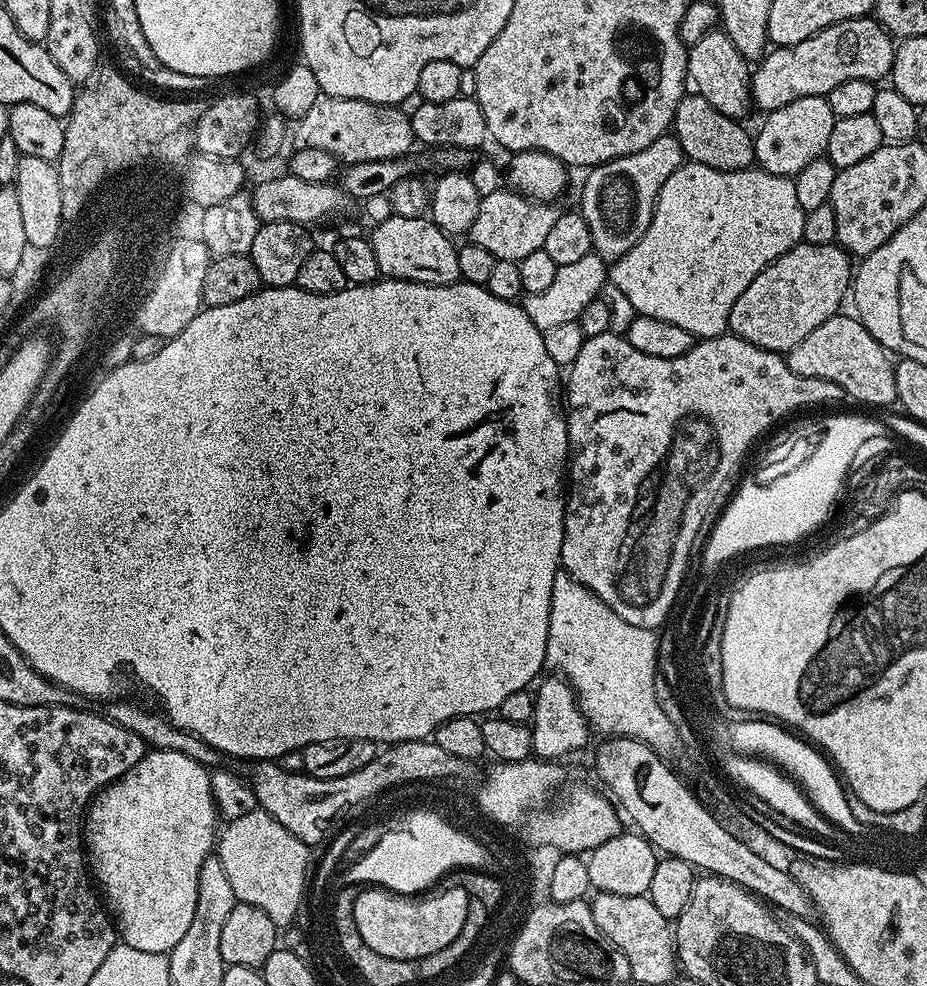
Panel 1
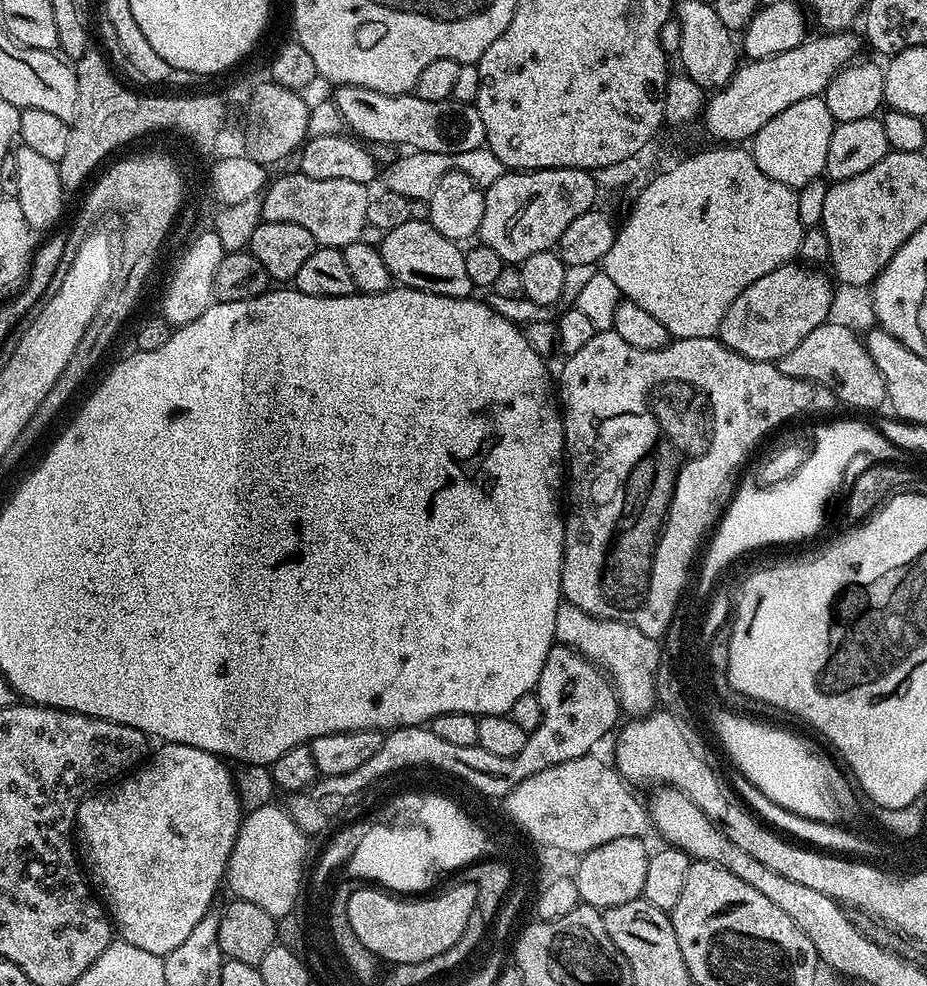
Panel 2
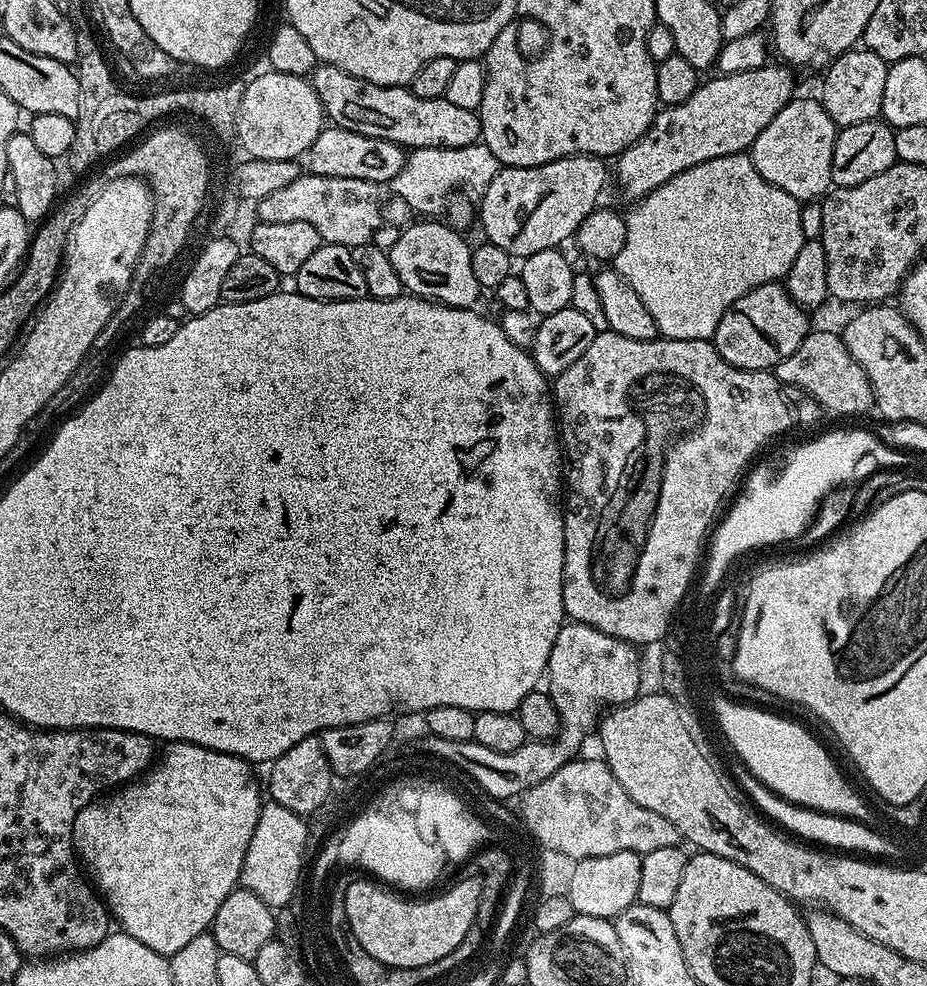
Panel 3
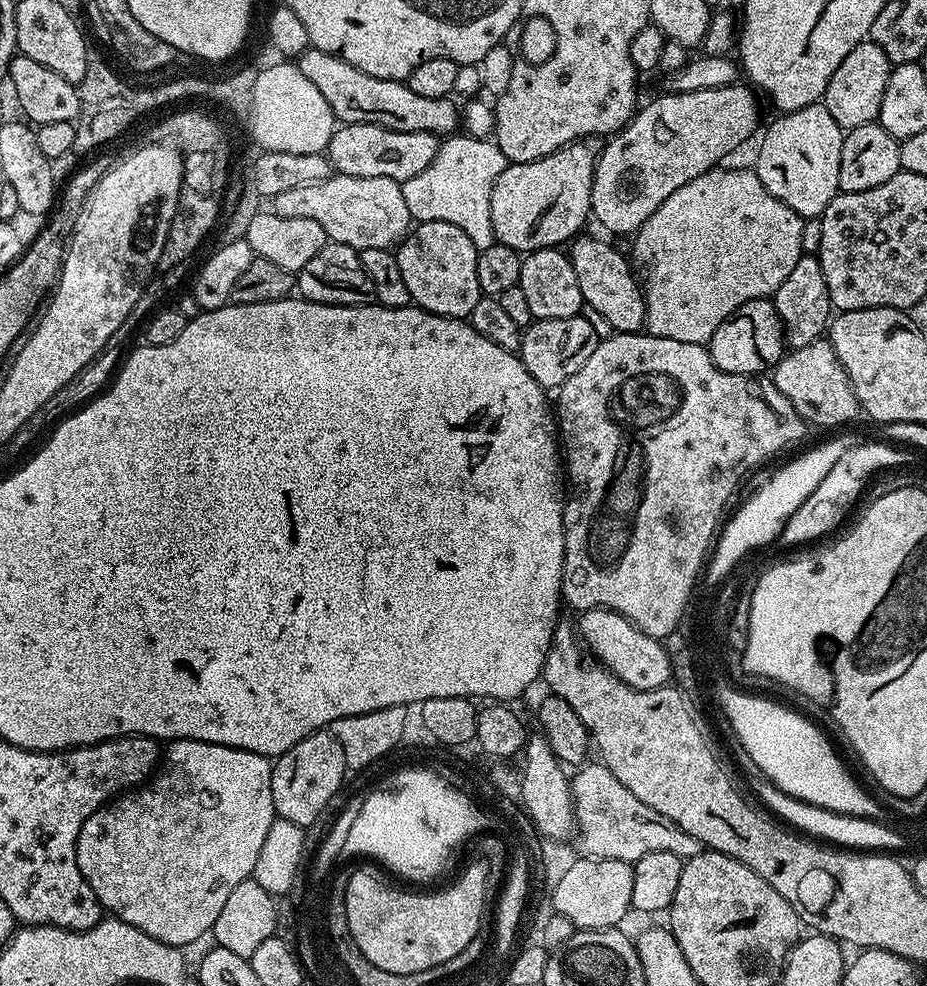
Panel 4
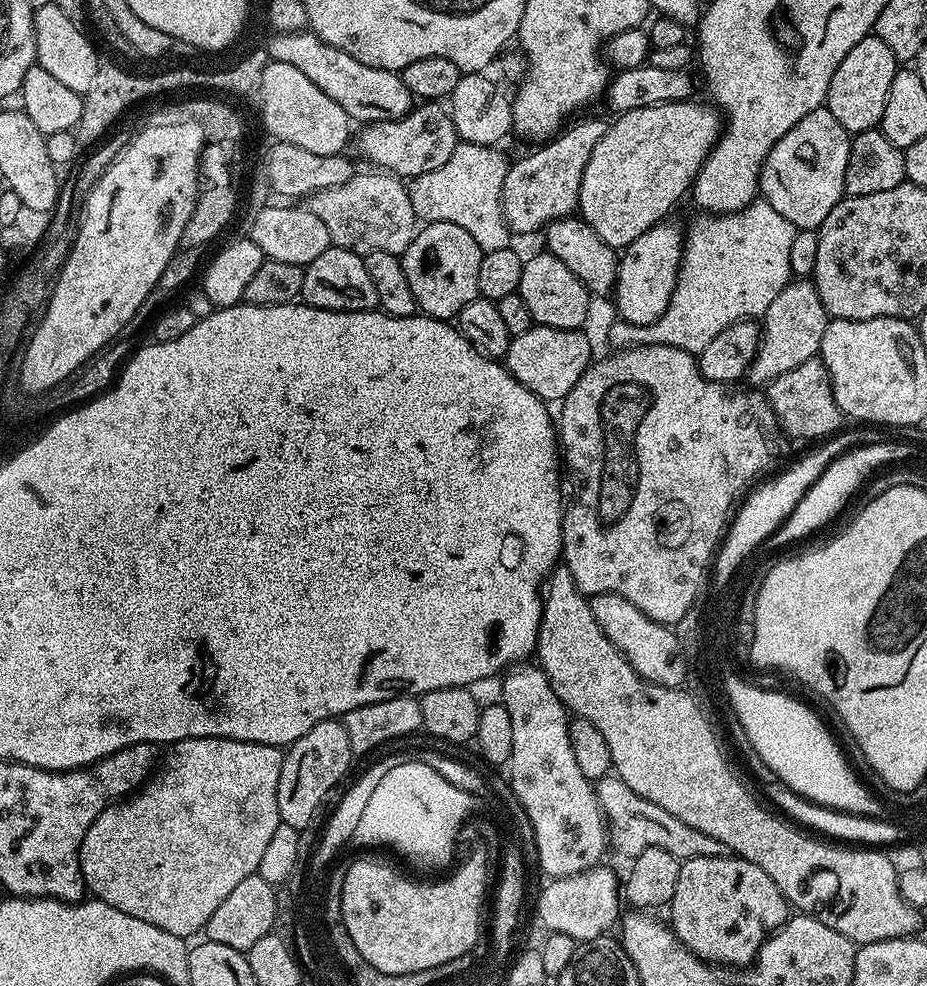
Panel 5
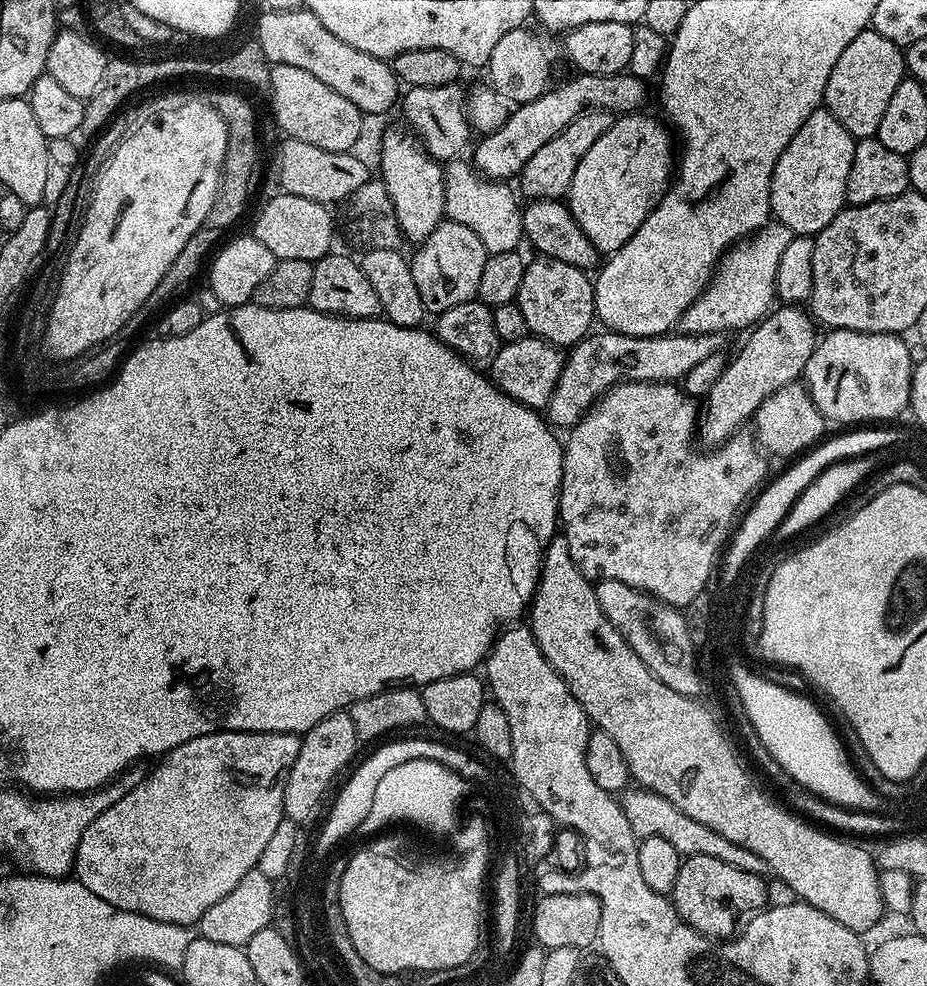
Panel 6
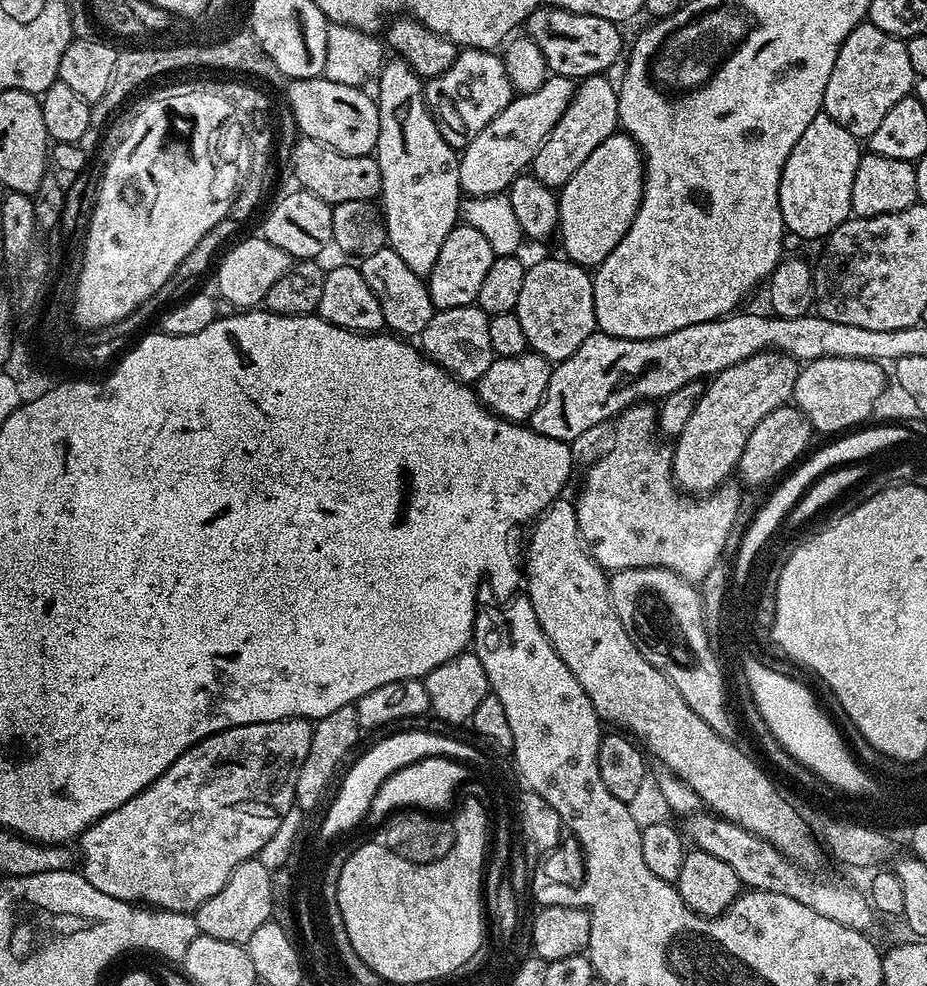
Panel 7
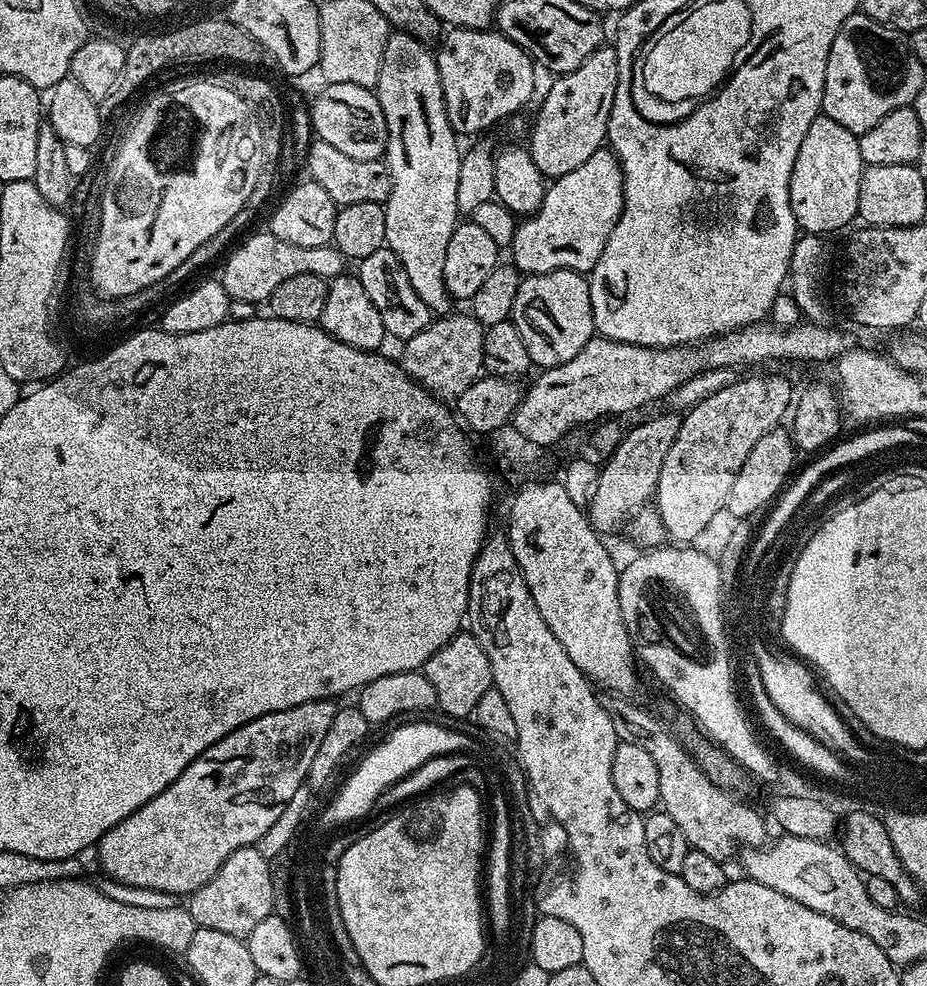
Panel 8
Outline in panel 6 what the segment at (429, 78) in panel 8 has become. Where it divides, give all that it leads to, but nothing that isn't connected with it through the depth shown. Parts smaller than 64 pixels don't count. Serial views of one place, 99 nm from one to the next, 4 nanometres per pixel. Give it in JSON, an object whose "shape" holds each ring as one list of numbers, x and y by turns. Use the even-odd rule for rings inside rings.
{"shape":[[401,128,390,129,380,144,378,176,389,192,403,239,408,244,412,243,412,246,419,246,426,238,430,238,430,234,434,234,440,221,445,219,444,168,441,161,435,160,411,131]]}

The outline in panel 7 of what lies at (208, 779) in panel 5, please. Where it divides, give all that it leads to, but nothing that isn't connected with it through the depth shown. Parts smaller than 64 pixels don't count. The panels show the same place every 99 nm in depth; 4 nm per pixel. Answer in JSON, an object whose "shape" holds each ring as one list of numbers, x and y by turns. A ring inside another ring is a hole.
{"shape":[[298,718,234,726,213,736,207,736,205,740,183,752,155,782,146,786,146,790,134,794,134,798,130,798,130,802,122,802,122,806,118,806,118,810,110,810,110,814,106,814,98,822,94,822,79,836,78,860,90,886,94,886,94,890,102,890,102,894,110,894,110,898,125,900,127,904,151,906,153,909,166,912,195,913,196,908,202,906,202,902,206,902,206,898,214,898,214,894,218,894,218,890,222,890,222,886,226,886,226,878,230,878,230,874,234,874,234,870,239,864,259,857,262,846,266,846,266,842,270,842,270,837,274,835,274,830,278,830,282,818,286,818,286,814,295,805,298,770,302,770,302,762,306,762,306,754,310,754,313,727,313,721]]}

